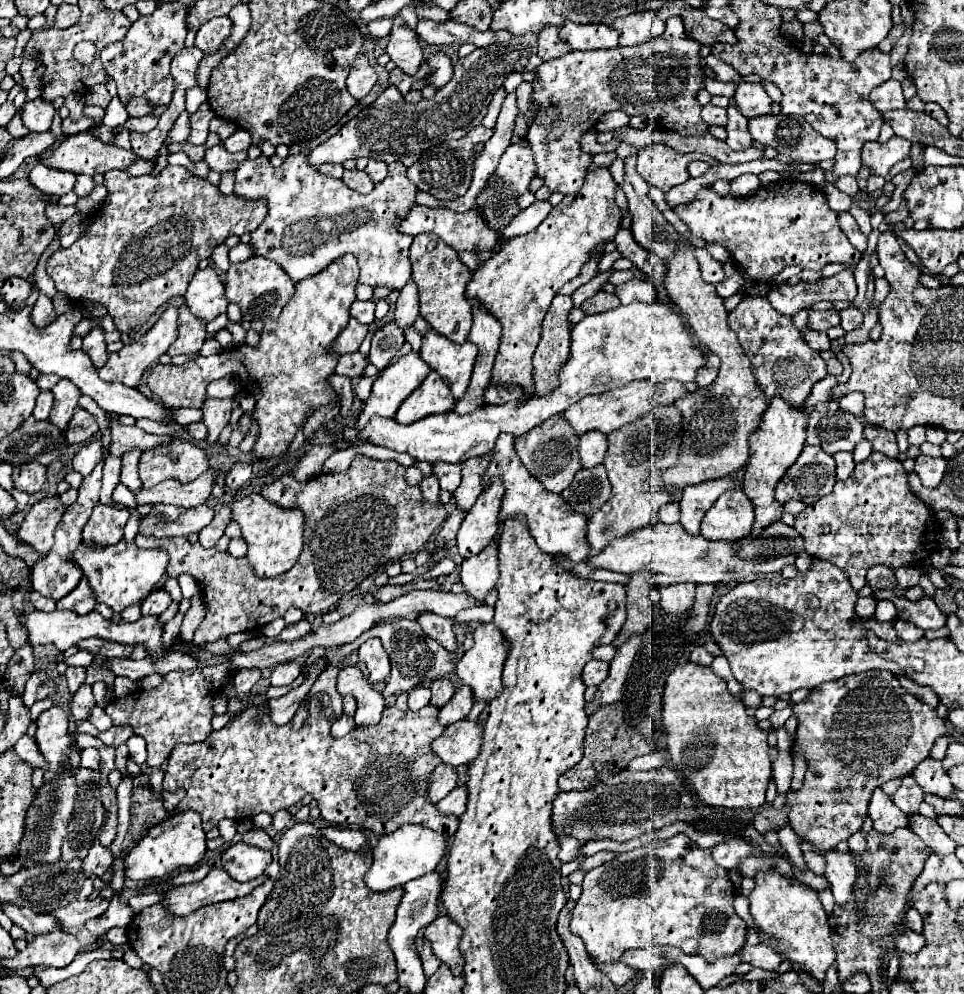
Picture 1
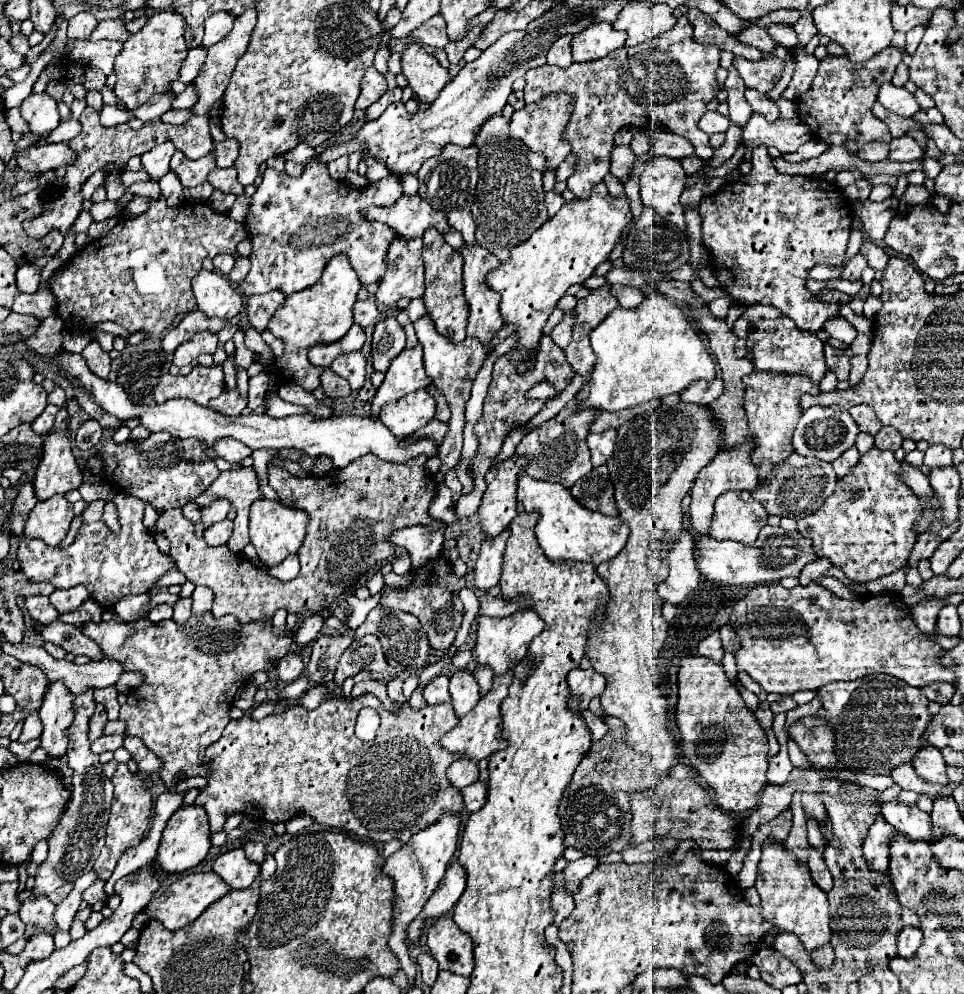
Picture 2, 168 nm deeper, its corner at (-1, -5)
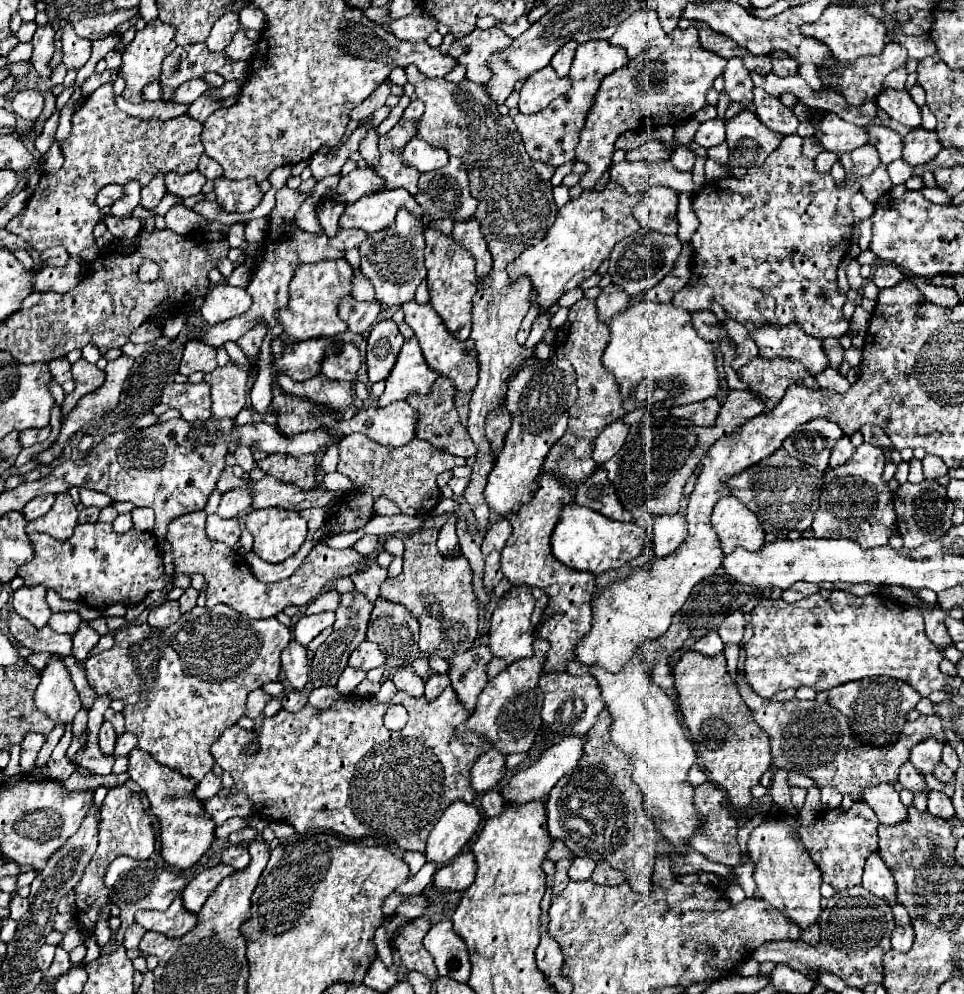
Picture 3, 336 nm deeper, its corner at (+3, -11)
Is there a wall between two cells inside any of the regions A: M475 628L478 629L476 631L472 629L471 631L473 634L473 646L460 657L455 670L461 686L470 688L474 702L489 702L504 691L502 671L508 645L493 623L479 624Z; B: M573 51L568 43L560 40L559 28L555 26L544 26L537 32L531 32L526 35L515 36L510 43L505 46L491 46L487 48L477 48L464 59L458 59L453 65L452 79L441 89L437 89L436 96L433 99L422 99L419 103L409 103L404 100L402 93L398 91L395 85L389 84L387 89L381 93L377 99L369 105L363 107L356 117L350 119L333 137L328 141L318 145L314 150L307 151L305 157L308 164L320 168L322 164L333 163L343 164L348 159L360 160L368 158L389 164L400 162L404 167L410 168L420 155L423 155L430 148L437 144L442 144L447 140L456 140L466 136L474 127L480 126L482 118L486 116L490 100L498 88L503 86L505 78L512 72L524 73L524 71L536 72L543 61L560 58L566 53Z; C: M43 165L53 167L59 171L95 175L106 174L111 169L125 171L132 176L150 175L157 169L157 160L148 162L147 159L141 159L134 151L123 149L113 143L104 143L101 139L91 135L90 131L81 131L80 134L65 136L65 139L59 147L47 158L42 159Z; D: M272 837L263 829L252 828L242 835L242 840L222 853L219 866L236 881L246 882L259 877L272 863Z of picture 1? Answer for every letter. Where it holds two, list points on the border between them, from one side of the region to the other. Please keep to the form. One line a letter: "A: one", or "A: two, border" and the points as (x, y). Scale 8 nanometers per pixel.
A: one
B: two, border (537, 32), (534, 48), (543, 60)
C: one
D: two, border (241, 841), (243, 840), (248, 844), (269, 850)

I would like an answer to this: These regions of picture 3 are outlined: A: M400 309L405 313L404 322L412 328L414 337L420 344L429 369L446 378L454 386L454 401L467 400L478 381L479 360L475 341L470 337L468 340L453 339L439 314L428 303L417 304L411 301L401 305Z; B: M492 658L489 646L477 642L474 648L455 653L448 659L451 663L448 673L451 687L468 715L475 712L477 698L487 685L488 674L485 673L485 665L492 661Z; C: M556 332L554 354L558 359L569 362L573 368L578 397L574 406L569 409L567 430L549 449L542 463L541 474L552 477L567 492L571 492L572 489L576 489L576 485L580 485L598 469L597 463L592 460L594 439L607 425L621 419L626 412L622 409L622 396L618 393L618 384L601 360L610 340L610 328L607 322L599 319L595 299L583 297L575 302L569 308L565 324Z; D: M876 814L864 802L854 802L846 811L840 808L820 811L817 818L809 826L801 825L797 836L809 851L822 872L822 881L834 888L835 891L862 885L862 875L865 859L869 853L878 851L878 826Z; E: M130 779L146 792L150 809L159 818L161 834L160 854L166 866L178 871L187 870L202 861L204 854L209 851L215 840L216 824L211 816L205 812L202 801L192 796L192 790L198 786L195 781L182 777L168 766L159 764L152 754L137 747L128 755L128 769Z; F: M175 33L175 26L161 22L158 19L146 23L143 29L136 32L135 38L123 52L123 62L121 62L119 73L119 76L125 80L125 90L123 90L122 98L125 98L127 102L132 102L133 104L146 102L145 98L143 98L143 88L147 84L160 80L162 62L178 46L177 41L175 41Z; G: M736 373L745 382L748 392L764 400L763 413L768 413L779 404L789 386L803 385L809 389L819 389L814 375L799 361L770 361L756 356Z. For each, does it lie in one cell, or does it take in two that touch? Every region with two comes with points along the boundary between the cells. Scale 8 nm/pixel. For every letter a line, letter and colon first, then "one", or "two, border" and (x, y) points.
A: one
B: one
C: one
D: one
E: one
F: one
G: one

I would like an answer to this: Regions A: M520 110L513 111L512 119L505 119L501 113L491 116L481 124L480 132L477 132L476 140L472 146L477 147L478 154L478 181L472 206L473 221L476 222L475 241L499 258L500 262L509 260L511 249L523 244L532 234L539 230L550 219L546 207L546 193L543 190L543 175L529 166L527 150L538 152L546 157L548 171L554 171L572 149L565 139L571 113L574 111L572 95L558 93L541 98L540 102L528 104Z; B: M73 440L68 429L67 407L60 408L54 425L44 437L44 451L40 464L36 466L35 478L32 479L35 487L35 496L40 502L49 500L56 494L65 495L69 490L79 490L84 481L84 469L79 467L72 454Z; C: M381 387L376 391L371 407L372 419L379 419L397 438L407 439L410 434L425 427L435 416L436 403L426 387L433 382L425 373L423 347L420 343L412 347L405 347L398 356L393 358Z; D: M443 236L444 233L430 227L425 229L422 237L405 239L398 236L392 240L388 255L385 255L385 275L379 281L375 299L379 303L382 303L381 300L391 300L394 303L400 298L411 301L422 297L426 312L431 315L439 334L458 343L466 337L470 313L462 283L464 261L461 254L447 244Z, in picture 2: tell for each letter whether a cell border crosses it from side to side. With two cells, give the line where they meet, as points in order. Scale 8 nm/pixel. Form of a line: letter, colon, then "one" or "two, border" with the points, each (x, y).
A: two, border (510, 119), (509, 133), (514, 138), (520, 139), (528, 147)
B: one
C: two, border (425, 387), (410, 391), (398, 399), (389, 401), (378, 412), (378, 418)
D: two, border (422, 237), (421, 256), (425, 287), (422, 297)

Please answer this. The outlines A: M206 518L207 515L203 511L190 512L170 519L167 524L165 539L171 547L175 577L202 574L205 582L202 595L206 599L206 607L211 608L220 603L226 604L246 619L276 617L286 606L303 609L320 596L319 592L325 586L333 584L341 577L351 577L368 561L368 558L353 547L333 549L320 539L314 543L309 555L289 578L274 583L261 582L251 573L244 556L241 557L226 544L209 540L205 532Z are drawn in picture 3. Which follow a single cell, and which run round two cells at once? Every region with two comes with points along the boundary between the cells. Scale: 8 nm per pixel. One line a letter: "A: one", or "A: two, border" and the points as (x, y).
A: one

